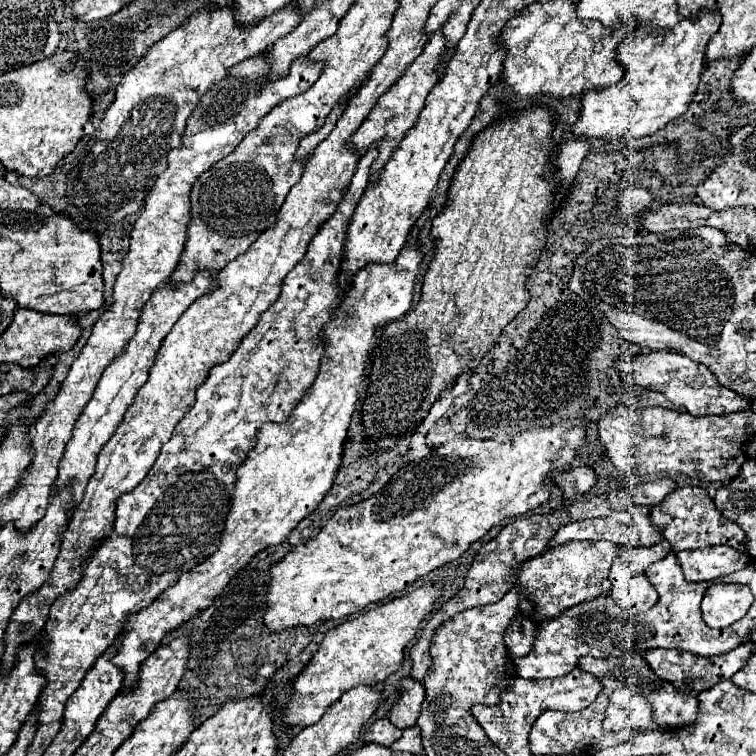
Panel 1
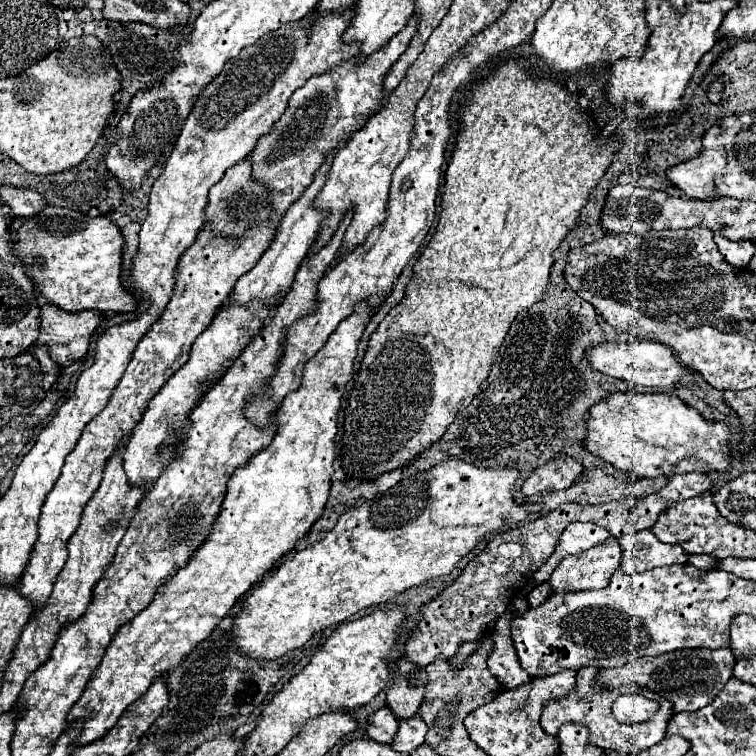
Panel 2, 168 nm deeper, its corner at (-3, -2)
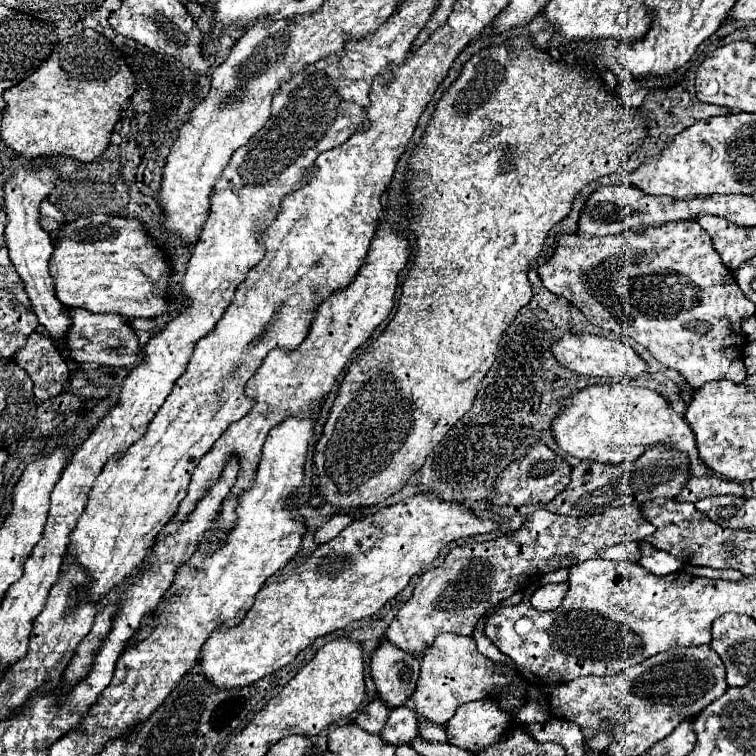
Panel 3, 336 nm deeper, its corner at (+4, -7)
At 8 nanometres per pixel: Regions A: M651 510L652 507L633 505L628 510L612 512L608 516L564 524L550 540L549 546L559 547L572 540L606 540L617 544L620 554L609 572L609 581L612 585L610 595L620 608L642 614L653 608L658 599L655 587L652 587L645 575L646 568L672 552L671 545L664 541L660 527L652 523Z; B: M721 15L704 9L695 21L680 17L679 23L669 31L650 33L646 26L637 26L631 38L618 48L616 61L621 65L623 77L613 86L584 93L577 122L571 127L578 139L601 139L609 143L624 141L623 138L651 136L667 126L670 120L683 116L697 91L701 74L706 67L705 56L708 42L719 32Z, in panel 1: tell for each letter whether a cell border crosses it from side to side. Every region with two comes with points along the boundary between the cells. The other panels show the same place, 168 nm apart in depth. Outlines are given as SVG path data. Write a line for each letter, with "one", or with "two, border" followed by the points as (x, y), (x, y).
A: two, border (663, 541), (649, 547), (620, 547)
B: one

